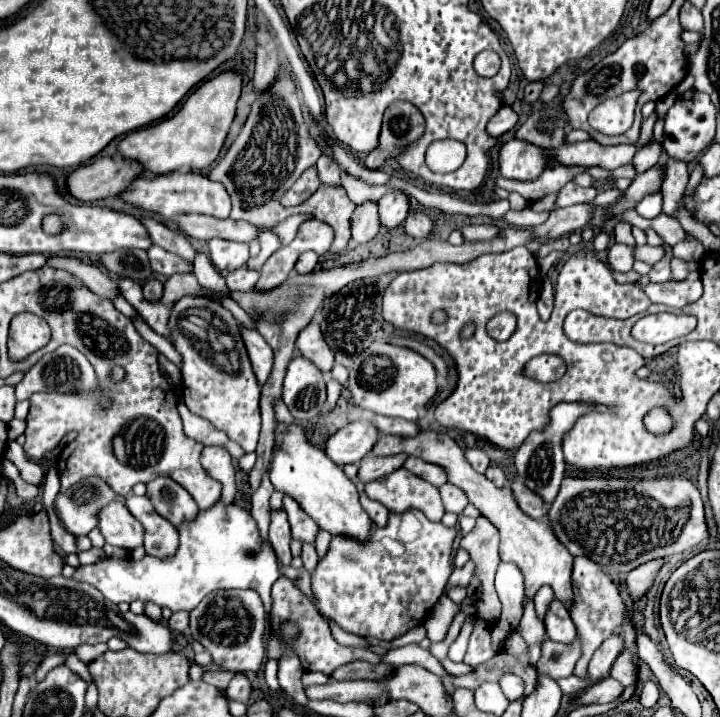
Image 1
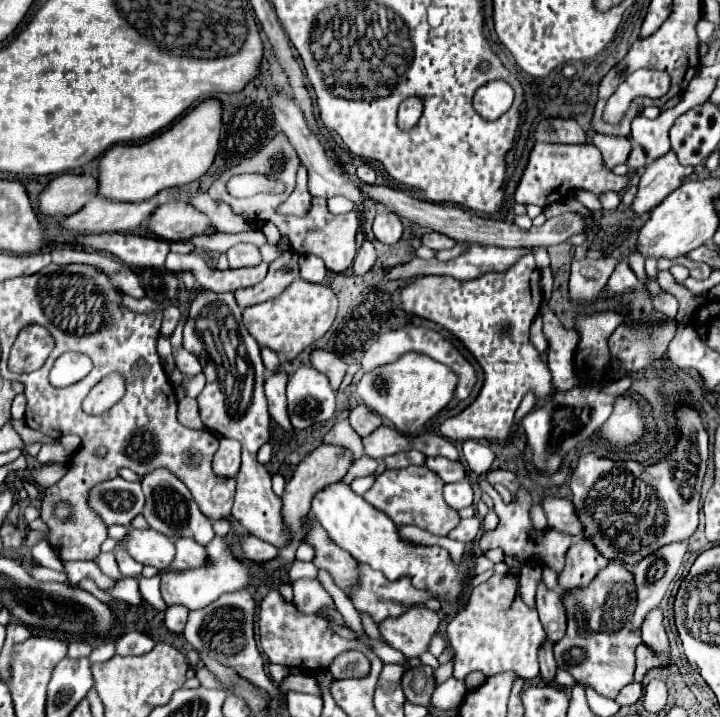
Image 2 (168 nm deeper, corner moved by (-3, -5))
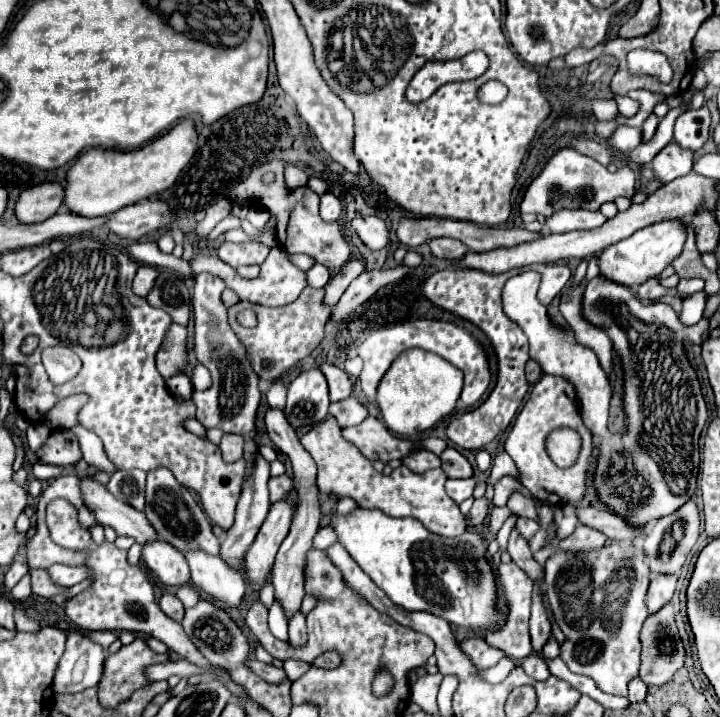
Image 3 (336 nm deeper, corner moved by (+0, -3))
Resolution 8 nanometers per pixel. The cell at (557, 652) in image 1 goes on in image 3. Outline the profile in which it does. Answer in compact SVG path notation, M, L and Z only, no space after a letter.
M610 543L610 545L604 545L604 549L592 549L592 553L564 553L564 551L556 551L556 555L552 555L546 561L546 565L544 565L544 593L546 593L546 599L548 599L548 607L550 607L552 615L554 615L554 621L560 625L560 629L566 635L566 643L560 647L560 657L564 659L564 663L568 665L570 671L580 671L582 675L592 677L596 681L598 689L602 689L604 693L626 697L628 695L628 689L626 689L628 681L638 675L638 669L640 669L640 639L638 639L638 633L642 629L644 619L650 615L648 607L644 603L646 591L648 591L648 583L650 583L650 569L648 569L648 563L646 563L646 557L644 557L644 549L636 547L636 545Z

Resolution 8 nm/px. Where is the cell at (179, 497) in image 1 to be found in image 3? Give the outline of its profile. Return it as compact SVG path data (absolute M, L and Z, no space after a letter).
M160 467L156 471L148 473L148 481L146 481L146 509L144 509L148 521L154 525L154 529L158 531L158 537L162 541L168 541L172 547L176 547L182 553L188 551L206 551L208 555L218 555L220 551L220 541L218 537L212 533L212 525L208 523L206 513L200 509L198 501L194 499L194 495L182 487L174 475Z

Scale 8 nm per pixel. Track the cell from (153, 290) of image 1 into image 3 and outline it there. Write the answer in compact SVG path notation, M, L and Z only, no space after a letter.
M172 323L168 335L156 355L156 366L164 379L184 371L188 363L188 331L186 327Z

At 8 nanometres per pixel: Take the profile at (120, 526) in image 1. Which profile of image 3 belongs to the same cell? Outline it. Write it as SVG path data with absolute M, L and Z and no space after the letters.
M152 541L144 545L142 559L164 585L180 587L190 583L190 569L186 557L178 549L172 549L172 545L168 545L166 541Z

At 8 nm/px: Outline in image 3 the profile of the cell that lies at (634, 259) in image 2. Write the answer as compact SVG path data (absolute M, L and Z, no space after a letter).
M650 279L650 281L646 281L644 285L640 285L640 287L636 289L636 295L638 295L642 301L648 301L648 299L660 299L660 297L668 295L668 291L666 291L656 279Z

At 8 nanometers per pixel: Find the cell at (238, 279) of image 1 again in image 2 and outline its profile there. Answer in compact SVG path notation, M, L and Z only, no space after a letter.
M169 253L163 267L175 275L189 271L193 275L197 287L203 287L203 289L215 291L215 293L225 293L225 291L235 293L239 287L251 287L251 285L263 281L263 277L267 275L267 263L259 263L255 267L219 271L219 269L211 267L209 263L205 263L205 259L199 257L197 253L185 253L185 255Z

